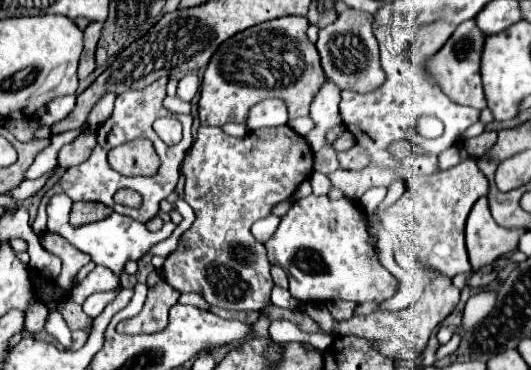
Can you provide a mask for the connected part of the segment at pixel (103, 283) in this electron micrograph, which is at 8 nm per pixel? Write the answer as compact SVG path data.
M98 265L94 267L94 271L90 271L90 275L78 285L72 289L70 293L70 299L74 303L84 303L88 295L92 293L100 293L100 291L114 291L116 287L120 287L120 279L118 275L114 275L112 271L108 271L106 267Z

